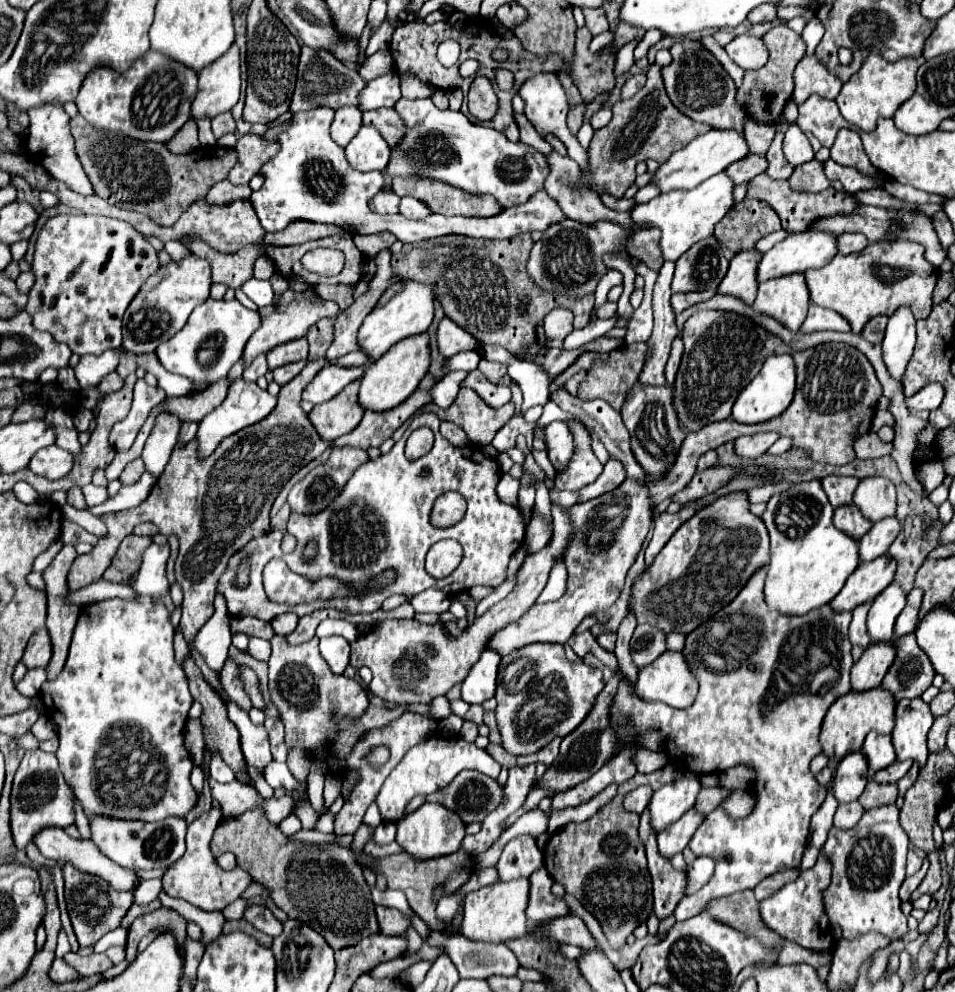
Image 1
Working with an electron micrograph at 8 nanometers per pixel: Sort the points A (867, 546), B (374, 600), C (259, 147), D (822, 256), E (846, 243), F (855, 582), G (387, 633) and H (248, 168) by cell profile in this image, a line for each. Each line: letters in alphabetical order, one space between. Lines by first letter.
A
B
C H
D
E
F
G

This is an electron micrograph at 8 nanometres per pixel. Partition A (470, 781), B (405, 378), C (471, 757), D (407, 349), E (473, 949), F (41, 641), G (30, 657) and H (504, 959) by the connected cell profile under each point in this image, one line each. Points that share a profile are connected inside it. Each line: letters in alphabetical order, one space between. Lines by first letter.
A
B D
C
E H
F G

